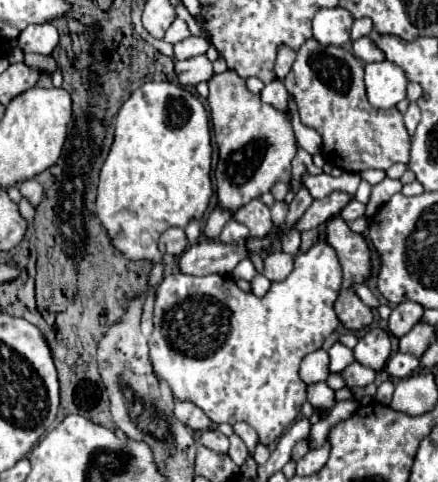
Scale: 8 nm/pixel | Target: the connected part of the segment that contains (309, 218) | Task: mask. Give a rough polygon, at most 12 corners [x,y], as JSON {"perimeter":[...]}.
{"perimeter":[[335,191],[313,205],[301,217],[297,229],[309,231],[325,223],[353,196]]}

